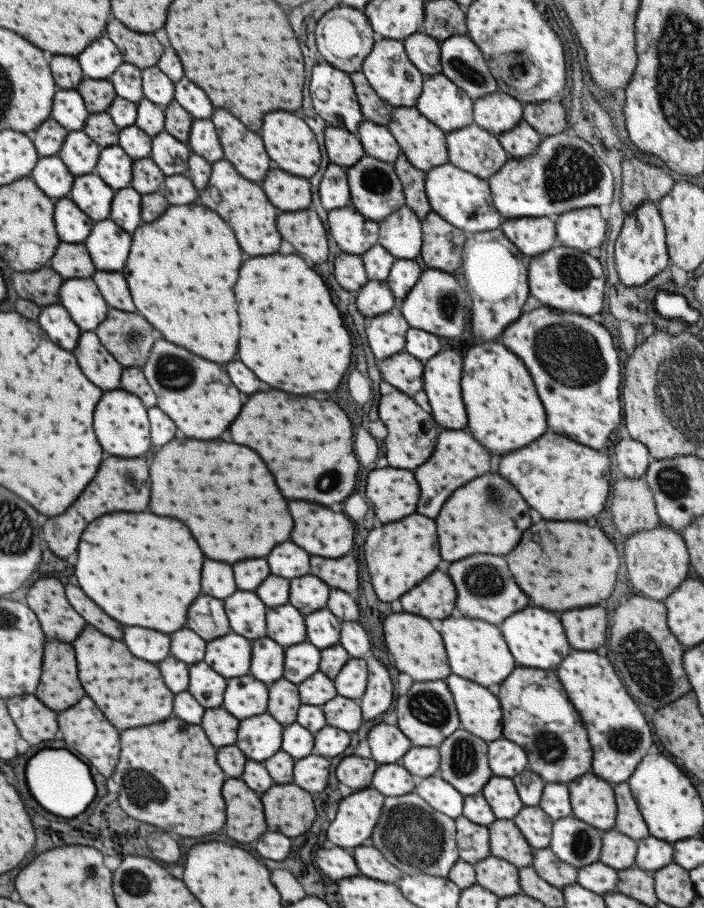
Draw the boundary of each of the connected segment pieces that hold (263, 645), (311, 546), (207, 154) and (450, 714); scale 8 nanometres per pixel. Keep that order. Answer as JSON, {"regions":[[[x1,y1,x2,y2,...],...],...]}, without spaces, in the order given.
{"regions":[[[253,640,249,665,251,677,266,685,280,680,283,672,283,652,283,648,273,640]],[[291,500,287,504,289,514,293,518,293,532,289,540,297,544,299,548,307,550,313,556,323,556,323,558,339,558,347,554,353,546,353,526,351,522,337,512,331,512,329,508,319,508,317,504,307,504,299,500]],[[192,119,186,144,193,154,211,164,223,159,222,148,210,119]],[[414,682,406,694,398,696,395,702,397,728,409,739,413,747,436,747,454,730,461,728,458,715,445,682]]]}

